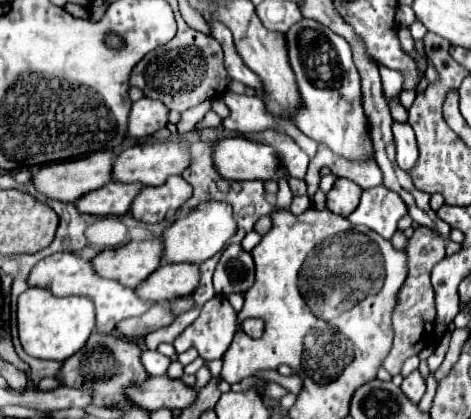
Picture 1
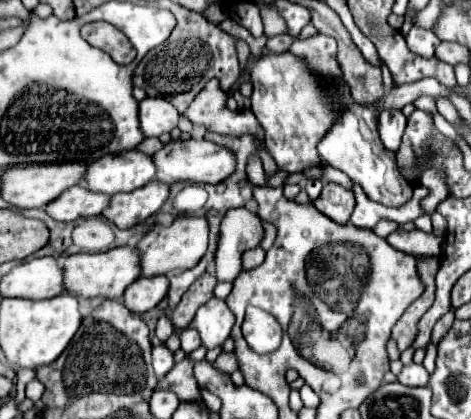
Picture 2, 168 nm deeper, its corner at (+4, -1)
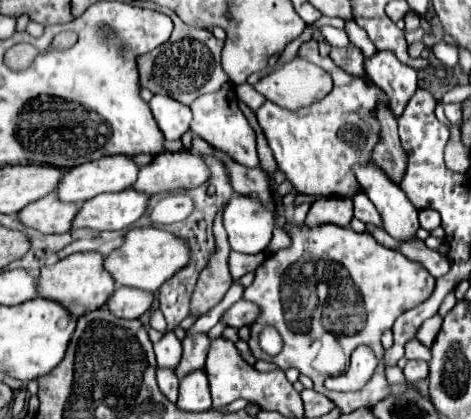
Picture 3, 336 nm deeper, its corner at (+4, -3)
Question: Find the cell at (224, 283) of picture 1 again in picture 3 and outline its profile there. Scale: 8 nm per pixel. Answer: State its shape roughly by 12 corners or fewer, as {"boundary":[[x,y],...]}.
{"boundary":[[237,194],[223,212],[231,250],[265,252],[275,218]]}

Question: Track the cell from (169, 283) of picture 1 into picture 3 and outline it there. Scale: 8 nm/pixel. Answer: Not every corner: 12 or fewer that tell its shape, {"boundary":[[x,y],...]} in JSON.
{"boundary":[[117,288],[105,308],[133,320],[151,308],[151,292]]}

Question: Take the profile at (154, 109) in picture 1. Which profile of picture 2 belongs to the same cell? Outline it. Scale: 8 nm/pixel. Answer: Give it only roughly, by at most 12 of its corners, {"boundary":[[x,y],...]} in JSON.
{"boundary":[[163,98],[139,102],[143,136],[177,126],[179,112]]}

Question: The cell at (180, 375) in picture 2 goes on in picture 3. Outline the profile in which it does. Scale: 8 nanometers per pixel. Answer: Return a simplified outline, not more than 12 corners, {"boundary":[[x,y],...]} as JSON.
{"boundary":[[205,332],[183,338],[179,378],[205,366],[211,338]]}

